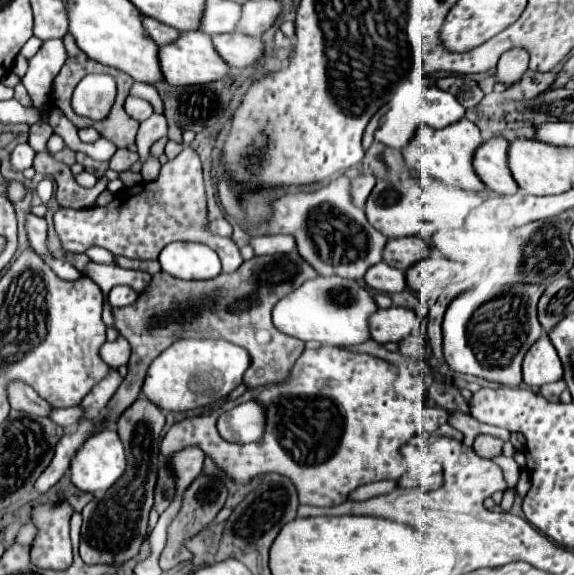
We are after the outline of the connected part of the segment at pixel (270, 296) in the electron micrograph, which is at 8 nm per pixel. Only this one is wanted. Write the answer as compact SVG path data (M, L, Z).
M297 250L289 254L255 256L243 262L235 272L219 274L211 280L187 282L165 272L155 274L135 304L127 308L113 308L115 326L129 340L133 352L127 364L129 374L109 400L107 412L99 418L97 428L111 428L117 418L135 402L145 382L149 364L177 338L223 338L243 346L251 354L249 374L245 374L243 380L249 388L285 380L295 360L303 354L303 342L279 332L271 322L271 310L281 298L291 294L305 280L317 276L317 270L305 262Z

